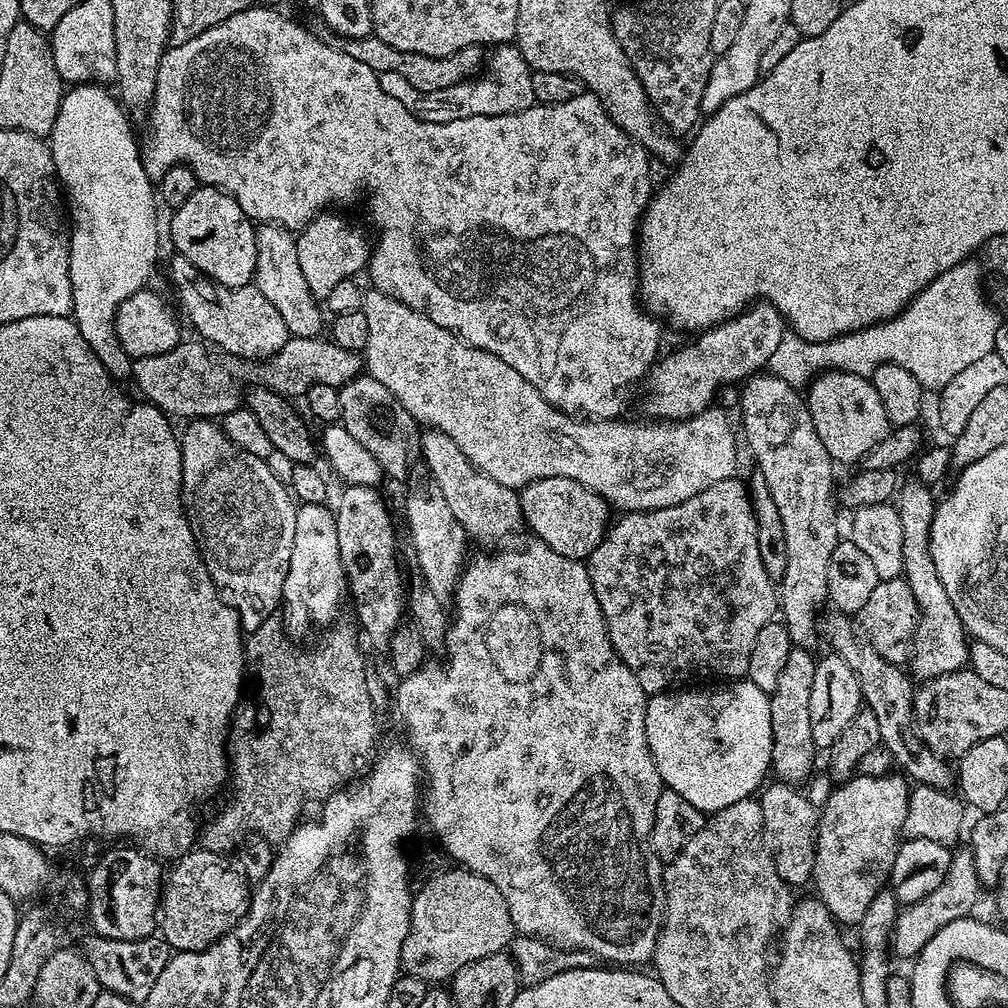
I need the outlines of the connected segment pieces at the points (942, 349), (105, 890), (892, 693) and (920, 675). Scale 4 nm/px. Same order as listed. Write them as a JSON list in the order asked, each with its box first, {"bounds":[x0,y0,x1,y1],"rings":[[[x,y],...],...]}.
[{"bounds":[767,258,1002,390],"rings":[[[969,258],[962,261],[958,266],[938,274],[938,278],[934,278],[930,286],[922,289],[893,320],[883,320],[880,324],[863,328],[861,332],[847,332],[837,340],[826,342],[810,342],[801,336],[786,334],[782,343],[775,348],[767,371],[788,383],[790,387],[800,390],[821,373],[848,373],[871,378],[878,366],[894,363],[910,370],[910,374],[918,378],[924,389],[941,390],[966,366],[996,350],[994,338],[998,338],[998,326],[1002,316],[988,305],[988,300],[984,297],[984,276],[980,273],[980,268],[982,269],[982,264],[979,259]]]},{"bounds":[86,846,162,940],"rings":[[[136,846],[112,848],[100,856],[87,877],[86,916],[92,919],[91,931],[98,936],[119,940],[141,940],[158,928],[162,891],[161,861]]]},{"bounds":[819,610,954,790],"rings":[[[832,610],[829,613],[825,620],[823,617],[819,621],[819,631],[823,635],[824,632],[828,635],[828,640],[832,643],[831,651],[843,658],[846,666],[850,666],[850,670],[854,670],[854,678],[858,678],[863,703],[870,710],[874,710],[874,715],[878,717],[878,734],[881,745],[892,755],[895,767],[909,781],[916,784],[925,784],[945,790],[951,789],[954,784],[954,772],[953,769],[952,772],[948,769],[951,768],[949,761],[934,754],[934,750],[927,748],[914,731],[912,722],[913,681],[908,679],[907,673],[904,674],[898,665],[892,664],[896,662],[883,656],[874,645],[865,640],[858,631],[857,625],[843,612]]]},{"bounds":[898,482,970,682],"rings":[[[919,482],[906,485],[903,483],[898,490],[904,563],[902,578],[910,586],[914,602],[920,611],[920,619],[916,621],[916,633],[912,635],[910,641],[910,649],[912,648],[910,672],[920,682],[933,680],[942,674],[961,671],[968,664],[970,643],[962,618],[958,618],[958,610],[954,610],[954,602],[950,602],[950,594],[946,594],[938,578],[938,570],[934,570],[934,558],[930,554],[930,526],[936,513],[937,501],[932,500],[932,492],[933,489],[929,485]]]}]

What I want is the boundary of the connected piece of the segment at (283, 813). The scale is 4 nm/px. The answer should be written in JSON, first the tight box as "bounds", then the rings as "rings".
{"bounds":[199,618,378,854],"rings":[[[276,618],[262,622],[258,630],[247,633],[244,642],[244,686],[240,703],[232,714],[226,745],[231,757],[230,784],[240,788],[240,792],[236,788],[227,789],[228,801],[221,806],[220,813],[209,822],[208,828],[199,829],[199,847],[232,854],[247,836],[261,836],[273,846],[283,844],[301,823],[307,804],[319,805],[353,783],[361,775],[360,767],[373,759],[377,751],[378,704],[373,700],[372,688],[368,684],[368,668],[360,653],[357,625],[351,619],[339,620],[327,629],[329,632],[313,648],[299,648],[296,645],[299,643],[294,642]]]}

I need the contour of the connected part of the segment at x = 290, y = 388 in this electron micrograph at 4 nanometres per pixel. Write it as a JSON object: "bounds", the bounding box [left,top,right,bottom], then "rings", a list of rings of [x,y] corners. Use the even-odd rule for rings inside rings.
{"bounds":[263,336,362,398],"rings":[[[311,336],[310,338],[289,338],[278,350],[267,360],[263,361],[264,380],[263,387],[273,388],[276,393],[285,398],[303,397],[310,386],[334,386],[340,389],[344,384],[361,375],[362,356],[359,352],[342,350],[342,346],[332,343],[331,339]]]}

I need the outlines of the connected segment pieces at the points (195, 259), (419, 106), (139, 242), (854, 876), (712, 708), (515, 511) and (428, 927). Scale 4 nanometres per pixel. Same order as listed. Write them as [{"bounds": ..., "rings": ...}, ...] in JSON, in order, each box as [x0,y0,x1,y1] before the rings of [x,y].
[{"bounds":[171,186,256,288],"rings":[[[198,186],[194,194],[190,194],[186,202],[182,202],[182,206],[174,209],[171,216],[172,244],[176,247],[175,251],[186,257],[200,271],[200,275],[227,288],[253,283],[256,274],[256,228],[229,192],[224,192],[221,188]]]},{"bounds":[379,43,536,124],"rings":[[[511,43],[499,45],[492,56],[492,65],[483,74],[477,75],[471,80],[464,80],[461,84],[446,86],[446,90],[434,90],[433,92],[419,92],[406,82],[406,78],[398,74],[379,73],[380,85],[390,98],[402,102],[410,114],[414,114],[419,120],[445,124],[454,122],[458,118],[474,118],[475,116],[501,116],[502,114],[518,114],[522,110],[533,107],[536,104],[534,98],[534,82],[532,81],[532,69],[522,58],[520,49]]]},{"bounds":[50,84,160,382],"rings":[[[78,84],[64,93],[58,118],[52,127],[50,147],[56,179],[70,205],[70,286],[72,287],[71,319],[75,320],[82,338],[98,354],[98,362],[117,382],[132,375],[131,356],[122,350],[116,336],[116,308],[149,283],[160,252],[160,228],[156,225],[158,196],[154,182],[140,161],[138,136],[132,133],[133,121],[115,95],[99,84]]]},{"bounds":[811,774,909,925],"rings":[[[857,774],[852,779],[833,787],[828,799],[823,803],[816,826],[816,857],[811,883],[816,884],[815,895],[820,903],[826,906],[832,919],[841,925],[859,925],[862,914],[866,914],[870,902],[874,902],[876,895],[889,883],[896,850],[902,843],[900,831],[902,822],[906,822],[909,791],[909,781],[900,774],[884,776]]]},{"bounds":[644,678,772,814],"rings":[[[747,678],[723,686],[725,688],[712,688],[709,692],[665,690],[649,695],[644,706],[646,742],[652,751],[661,781],[682,794],[690,806],[705,814],[749,799],[765,783],[764,775],[769,775],[772,766],[769,693],[758,690],[758,686]]]},{"bounds":[419,430,522,544],"rings":[[[424,430],[420,433],[419,455],[428,467],[436,489],[446,498],[446,506],[458,518],[464,527],[465,537],[481,540],[484,544],[492,544],[503,538],[507,532],[516,532],[522,528],[520,515],[520,496],[515,488],[502,486],[502,482],[494,482],[485,472],[478,469],[454,446],[454,442],[446,434],[435,430]]]},{"bounds":[400,866,513,986],"rings":[[[452,866],[449,872],[432,876],[421,888],[415,889],[412,897],[412,926],[408,929],[408,937],[402,942],[400,967],[407,975],[417,976],[428,981],[429,985],[436,986],[451,981],[452,976],[462,970],[462,966],[470,966],[470,962],[478,962],[478,958],[505,951],[513,939],[510,906],[506,906],[506,898],[502,898],[498,886],[463,866]]]}]

